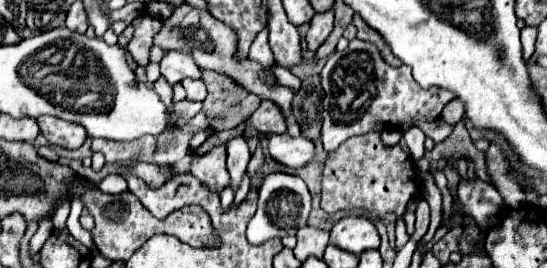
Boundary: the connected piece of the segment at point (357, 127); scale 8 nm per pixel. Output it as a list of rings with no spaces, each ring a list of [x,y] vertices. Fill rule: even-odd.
[[[359,39],[349,41],[343,53],[335,51],[329,55],[321,71],[321,85],[325,89],[321,143],[327,153],[335,151],[343,141],[355,135],[383,131],[415,119],[435,121],[441,117],[443,107],[455,99],[455,93],[447,89],[421,89],[411,75],[411,67],[389,67],[373,43]]]

